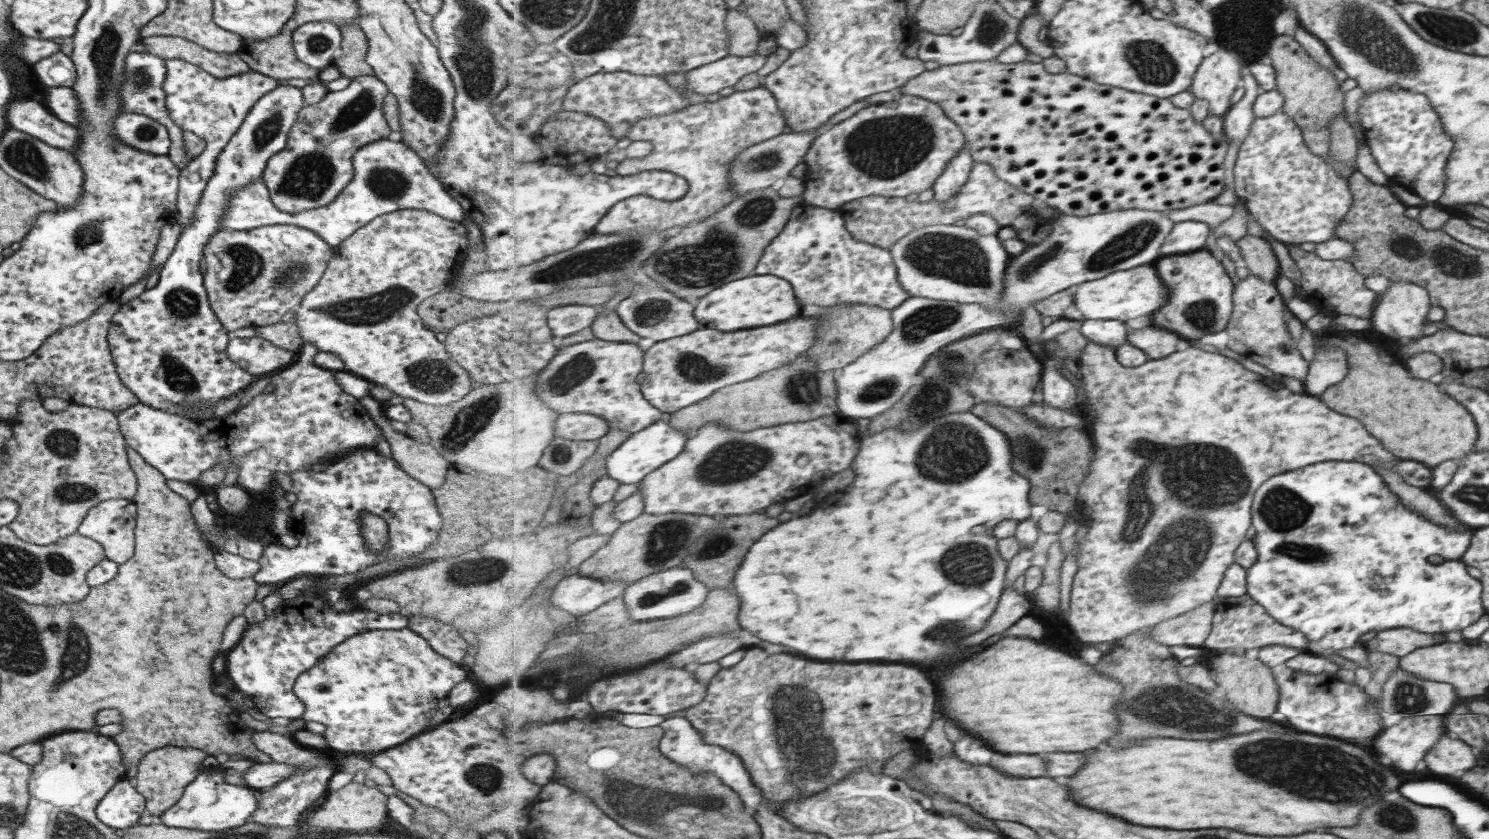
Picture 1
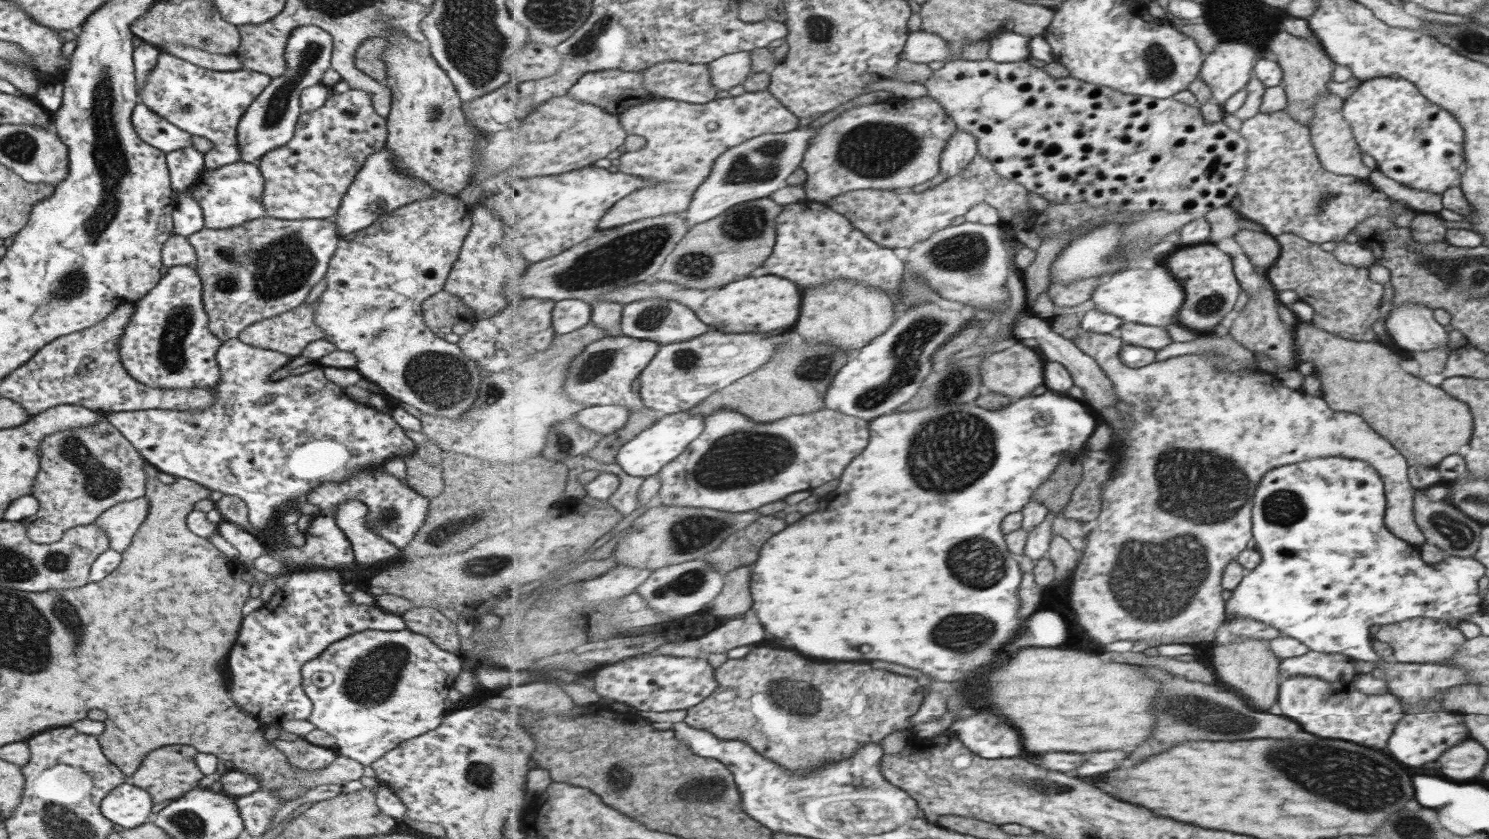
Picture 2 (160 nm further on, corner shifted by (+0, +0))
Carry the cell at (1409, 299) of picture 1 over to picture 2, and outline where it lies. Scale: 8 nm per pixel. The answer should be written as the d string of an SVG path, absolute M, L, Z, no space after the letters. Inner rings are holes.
M1402 303L1392 310L1384 328L1397 346L1411 352L1445 350L1449 354L1453 350L1447 345L1448 332L1425 305Z

